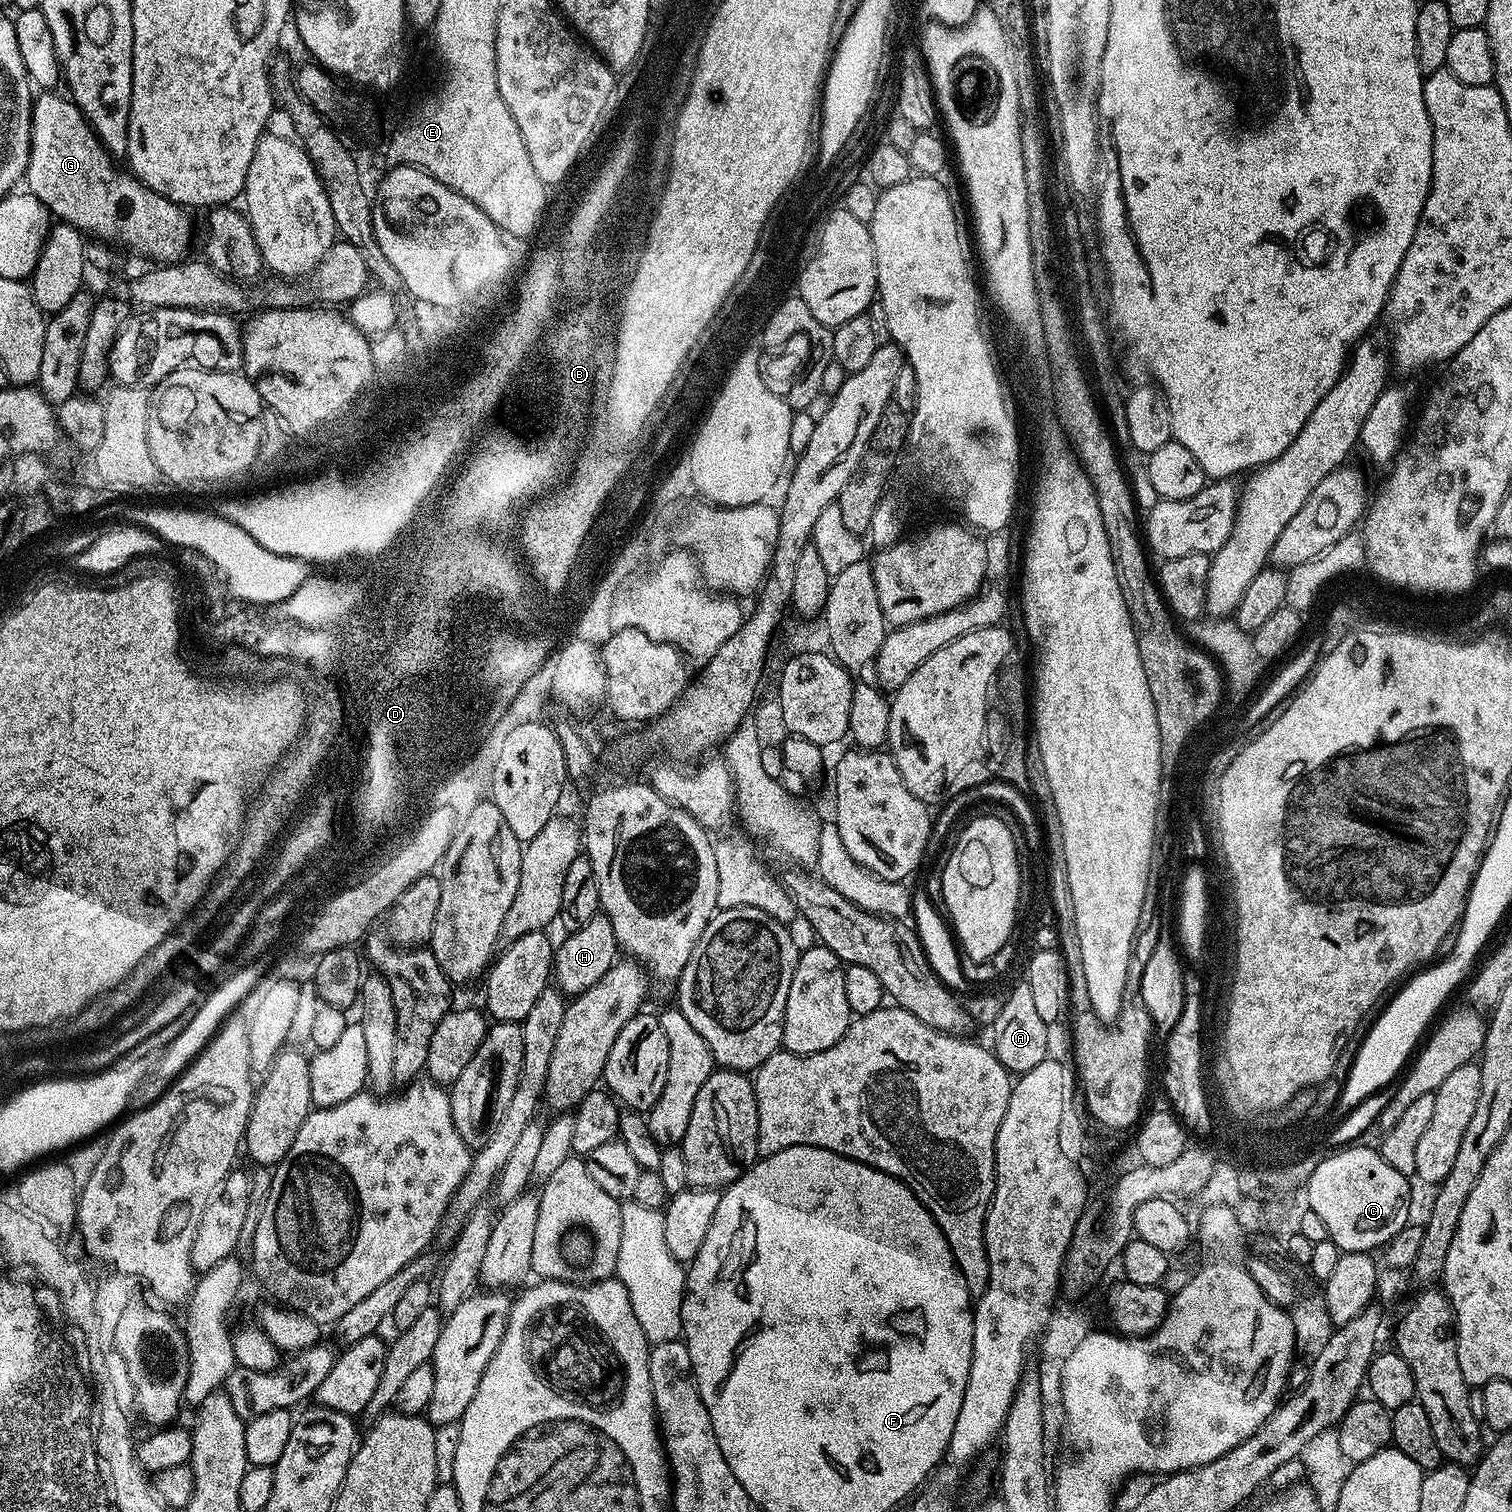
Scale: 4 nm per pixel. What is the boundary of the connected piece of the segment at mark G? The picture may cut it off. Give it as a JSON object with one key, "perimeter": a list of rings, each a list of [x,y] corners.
{"perimeter":[[[56,90],[41,91],[32,102],[32,145],[28,148],[28,169],[23,178],[27,191],[42,201],[53,217],[73,224],[82,234],[93,232],[93,237],[113,245],[121,244],[140,256],[149,256],[152,262],[183,261],[192,244],[192,220],[188,217],[191,215],[181,205],[147,188],[127,171],[119,172],[112,165],[113,157],[105,152],[80,108],[67,95],[59,96],[58,93]]]}

